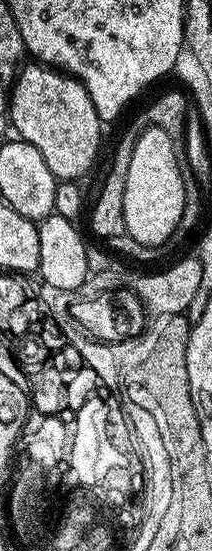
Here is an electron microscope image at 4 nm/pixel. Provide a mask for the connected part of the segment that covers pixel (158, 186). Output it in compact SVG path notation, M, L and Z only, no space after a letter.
M155 125L145 126L144 131L136 138L136 144L130 157L130 169L126 173L124 190L124 229L127 238L141 243L144 247L160 247L171 235L177 234L184 208L184 190L182 177L176 164L174 153L174 136L166 129Z

